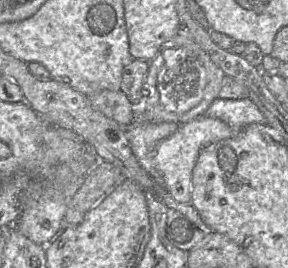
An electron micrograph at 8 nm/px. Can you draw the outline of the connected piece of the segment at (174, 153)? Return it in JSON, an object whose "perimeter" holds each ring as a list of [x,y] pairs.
{"perimeter":[[[206,115],[179,125],[178,129],[161,141],[155,150],[154,167],[162,186],[177,202],[191,203],[192,171],[200,151],[212,143],[233,137],[235,133],[227,123]]]}

